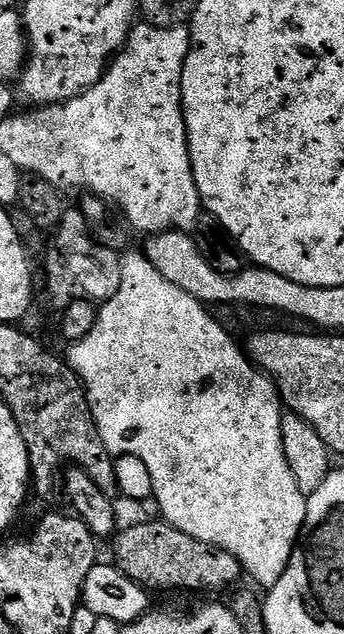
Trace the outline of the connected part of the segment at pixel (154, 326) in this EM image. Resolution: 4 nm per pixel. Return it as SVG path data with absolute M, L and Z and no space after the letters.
M143 251L123 253L120 269L122 282L118 286L118 294L114 298L103 301L99 305L98 322L86 338L75 341L66 355L66 363L76 371L76 377L84 383L84 391L88 394L88 404L92 407L92 417L98 426L98 434L108 447L113 457L133 456L142 458L146 470L150 470L150 478L154 485L154 504L160 507L159 515L165 524L182 530L182 534L190 534L190 538L198 538L198 542L206 542L210 546L218 546L234 558L238 558L241 569L248 572L261 584L264 590L273 588L286 574L286 566L290 562L290 554L296 549L300 540L300 531L304 525L304 506L306 497L298 490L298 482L294 482L294 474L290 474L290 462L286 462L286 454L282 446L282 401L276 388L276 381L267 372L261 372L252 363L247 351L236 345L237 337L228 333L212 317L211 311L200 301L195 300L186 290L178 290L174 282L166 282L158 270L148 261Z

